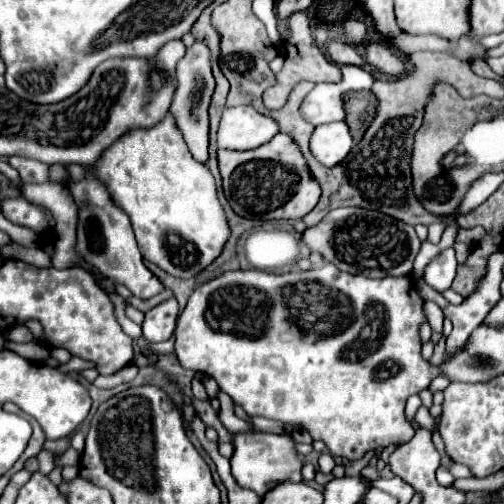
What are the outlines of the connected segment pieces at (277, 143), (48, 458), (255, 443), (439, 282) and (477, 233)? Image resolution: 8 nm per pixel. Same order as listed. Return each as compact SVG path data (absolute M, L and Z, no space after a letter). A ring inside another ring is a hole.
M277 134L265 146L245 152L219 150L219 170L231 208L245 218L299 220L309 214L321 198L321 186L309 172L297 142L289 134Z
M41 450L37 456L39 462L39 471L44 474L48 475L55 467L54 465L54 455L47 450Z
M251 430L251 432L233 434L231 442L235 448L235 452L231 456L231 470L233 470L237 484L241 484L243 488L249 488L249 490L257 492L259 496L263 496L267 490L271 490L279 482L287 482L287 480L301 482L303 480L301 468L305 462L303 462L303 458L299 458L291 436Z
M447 248L427 266L425 282L438 292L443 293L451 288L451 282L455 278L455 268L457 268L455 250Z
M475 226L475 228L469 228L469 230L459 228L459 230L457 230L457 238L455 238L455 242L475 244L475 242L479 242L479 240L481 240L481 236L485 236L485 230L483 230L481 226Z

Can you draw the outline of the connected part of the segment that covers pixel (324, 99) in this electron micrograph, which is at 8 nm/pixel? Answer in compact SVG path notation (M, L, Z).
M355 72L355 74L345 74L345 78L337 84L317 84L307 98L301 104L301 114L305 120L311 124L329 124L337 120L345 120L345 110L343 110L343 92L361 88L359 82L367 82L369 74L367 72Z

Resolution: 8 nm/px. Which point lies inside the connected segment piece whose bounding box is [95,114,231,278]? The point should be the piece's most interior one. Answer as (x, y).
(171, 199)

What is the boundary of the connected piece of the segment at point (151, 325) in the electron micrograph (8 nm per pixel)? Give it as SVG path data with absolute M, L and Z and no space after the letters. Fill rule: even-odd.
M169 298L155 308L147 310L143 320L143 336L149 342L165 342L173 336L179 316L179 304L175 298Z

